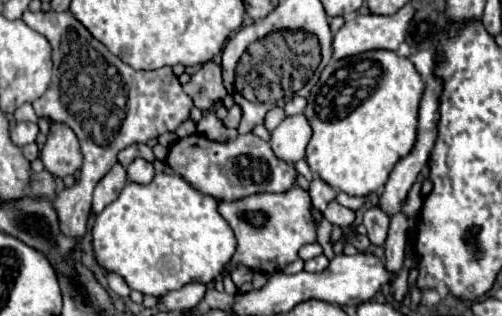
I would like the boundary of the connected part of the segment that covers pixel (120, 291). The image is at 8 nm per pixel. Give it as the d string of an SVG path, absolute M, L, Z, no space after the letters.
M110 272L110 274L106 276L106 280L108 280L108 286L110 286L112 292L116 292L116 294L122 296L122 298L128 298L128 296L130 296L130 286L126 284L126 280L122 280L122 276Z

